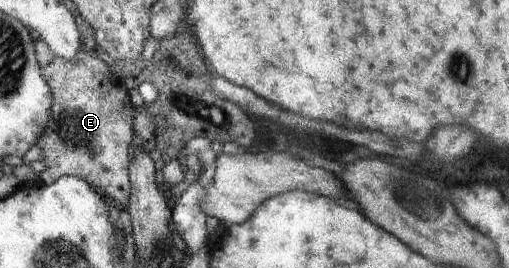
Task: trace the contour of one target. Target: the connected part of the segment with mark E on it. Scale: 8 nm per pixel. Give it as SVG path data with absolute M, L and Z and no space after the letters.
M86 50L78 52L72 61L54 56L46 65L46 77L50 77L54 103L50 106L49 123L35 143L41 149L42 161L46 165L46 169L38 174L38 181L50 185L62 176L76 176L101 190L118 208L128 205L128 147L134 139L133 121L136 109L130 103L127 85L120 85L125 79L114 76L108 64L100 60L94 52Z

